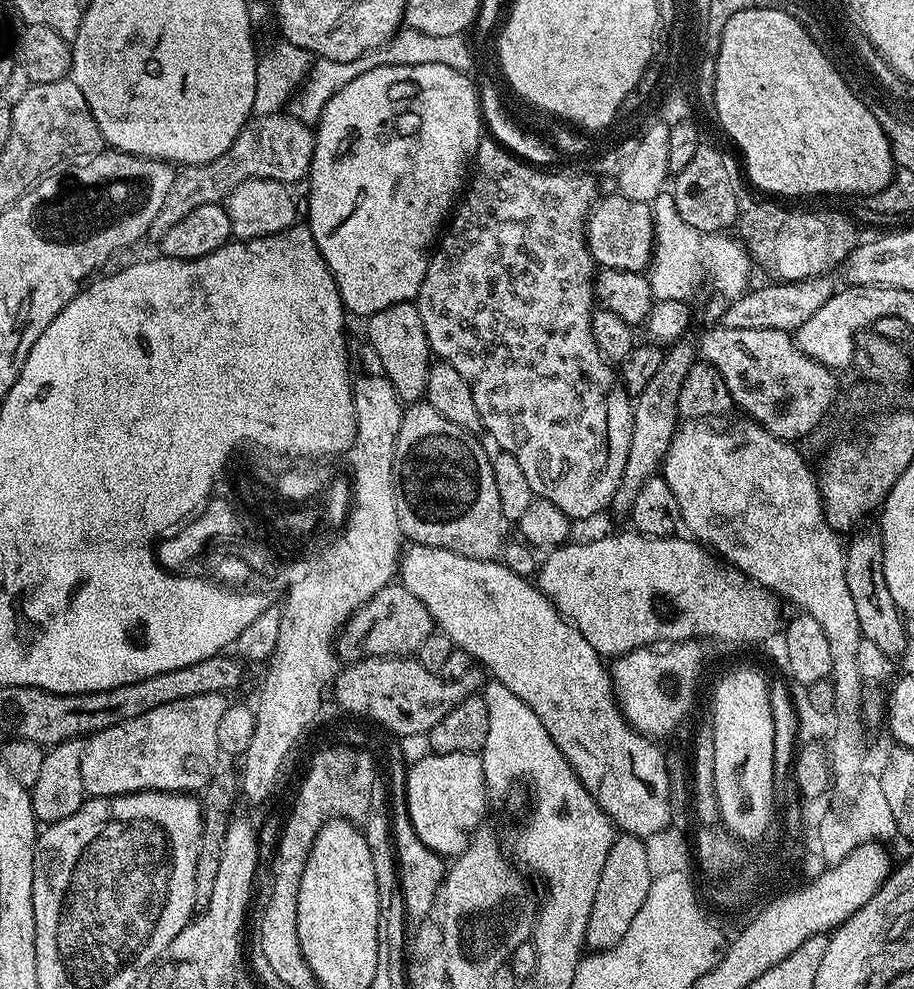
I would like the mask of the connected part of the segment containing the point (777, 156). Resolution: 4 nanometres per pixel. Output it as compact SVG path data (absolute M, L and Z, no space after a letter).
M756 8L742 10L726 22L722 30L722 46L718 50L718 62L716 63L715 80L710 89L710 95L716 105L714 111L719 127L740 147L739 155L742 157L746 176L749 176L764 192L777 192L780 196L820 196L823 192L833 192L836 196L848 196L855 198L860 196L872 196L883 191L894 180L894 161L892 158L892 146L888 142L888 135L874 118L866 105L848 88L847 82L840 76L827 53L812 40L810 33L791 14L782 10Z

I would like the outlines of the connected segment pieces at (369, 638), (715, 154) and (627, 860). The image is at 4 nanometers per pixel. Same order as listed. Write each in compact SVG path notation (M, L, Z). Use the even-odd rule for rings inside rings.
M389 582L357 608L340 629L335 641L337 657L344 662L355 662L366 656L402 656L411 657L426 642L434 630L432 615L399 582Z
M713 143L705 146L703 150L698 150L694 154L694 158L690 158L687 166L675 173L670 184L670 194L674 198L674 206L678 210L678 214L682 214L682 222L686 222L686 226L699 232L720 234L728 230L731 224L733 227L739 221L738 194L741 192L742 186L736 179L742 176L742 168L737 157L733 156L728 152L723 152Z
M627 834L617 835L612 841L610 854L606 854L606 866L602 866L602 878L598 878L590 922L586 922L584 943L589 949L605 952L622 942L626 930L630 930L630 922L634 922L634 914L642 910L642 902L646 902L654 879L650 874L644 843L641 837Z

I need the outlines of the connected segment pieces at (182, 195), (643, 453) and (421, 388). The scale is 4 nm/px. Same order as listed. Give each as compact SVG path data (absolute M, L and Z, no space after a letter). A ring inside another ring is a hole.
M291 114L258 116L249 120L226 154L208 164L185 167L177 175L174 186L170 186L170 194L166 194L166 202L162 202L162 210L158 210L150 226L148 236L159 242L162 234L166 234L174 222L182 222L190 210L227 201L232 189L247 180L278 180L289 186L295 185L295 180L303 181L308 174L316 141L313 129L304 124L307 123L303 119Z
M681 338L671 345L664 355L660 368L654 373L644 390L635 397L633 403L630 449L622 472L622 482L618 484L612 499L611 509L624 514L631 513L634 499L650 477L657 475L661 469L664 456L681 419L678 410L678 394L682 394L682 382L690 374L690 366L697 363L698 348L688 338Z
M415 303L386 306L386 310L378 310L367 317L368 338L366 344L373 348L381 360L383 375L394 386L398 398L410 405L424 400L426 378L430 367L430 349L426 330L422 326L422 314L418 314Z

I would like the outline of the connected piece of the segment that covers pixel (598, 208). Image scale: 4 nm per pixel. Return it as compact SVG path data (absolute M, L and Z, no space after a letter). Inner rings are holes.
M619 194L608 196L605 200L604 197L597 199L592 205L591 212L588 213L586 235L592 259L601 269L613 268L623 272L644 272L651 265L652 251L656 249L656 227L652 217L652 205L651 203L643 204L634 198L626 198Z

